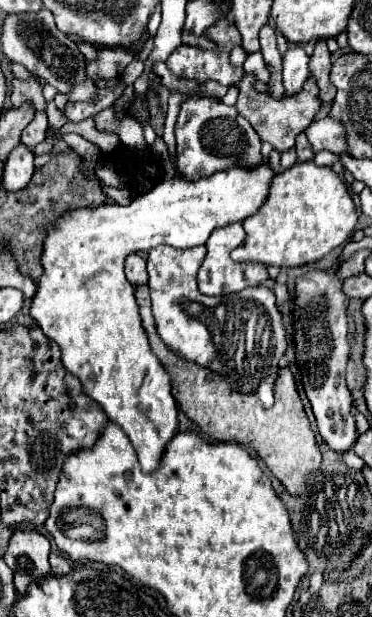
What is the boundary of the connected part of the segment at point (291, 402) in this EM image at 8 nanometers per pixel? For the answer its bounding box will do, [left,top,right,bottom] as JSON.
[135,286,321,496]

